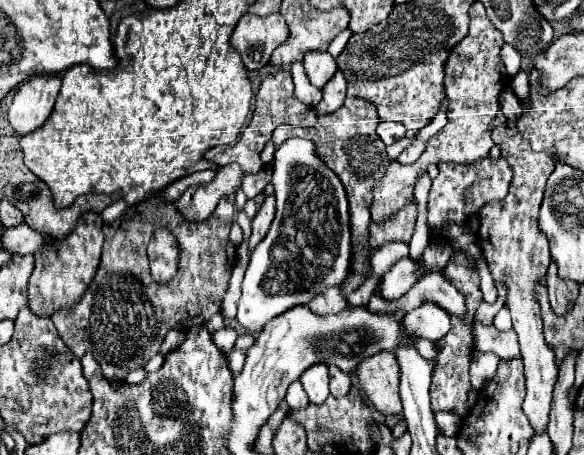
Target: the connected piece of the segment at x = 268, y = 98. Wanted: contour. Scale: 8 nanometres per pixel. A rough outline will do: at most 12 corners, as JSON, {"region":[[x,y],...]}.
{"region":[[287,68],[257,92],[249,126],[207,160],[259,172],[259,154],[279,124],[313,126],[315,110],[293,96]]}

